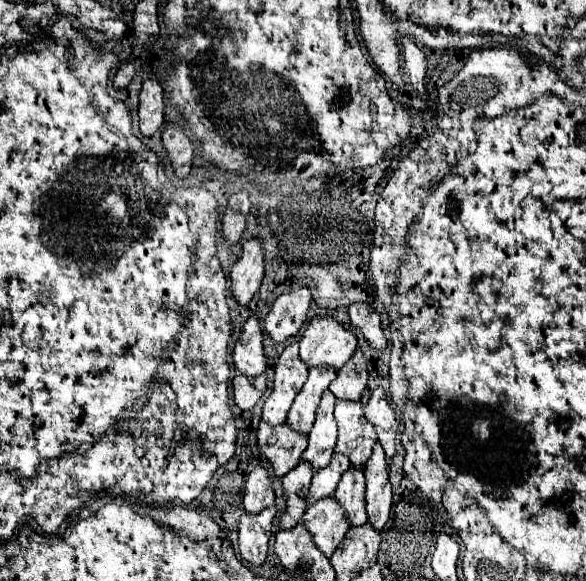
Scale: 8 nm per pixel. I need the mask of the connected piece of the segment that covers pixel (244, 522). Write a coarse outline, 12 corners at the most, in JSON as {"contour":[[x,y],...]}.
{"contour":[[278,508],[244,512],[238,524],[242,560],[266,560]]}

